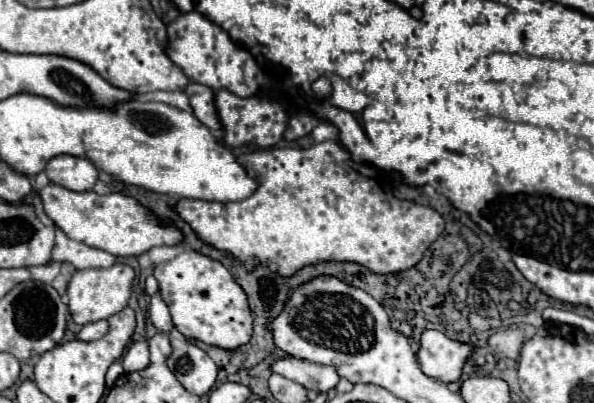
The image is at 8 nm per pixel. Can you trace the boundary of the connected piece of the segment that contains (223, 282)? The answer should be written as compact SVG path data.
M187 249L173 261L157 265L153 275L161 285L161 297L171 311L175 327L187 339L197 339L227 351L237 351L241 345L249 343L253 335L249 301L243 287L233 279L223 263Z

